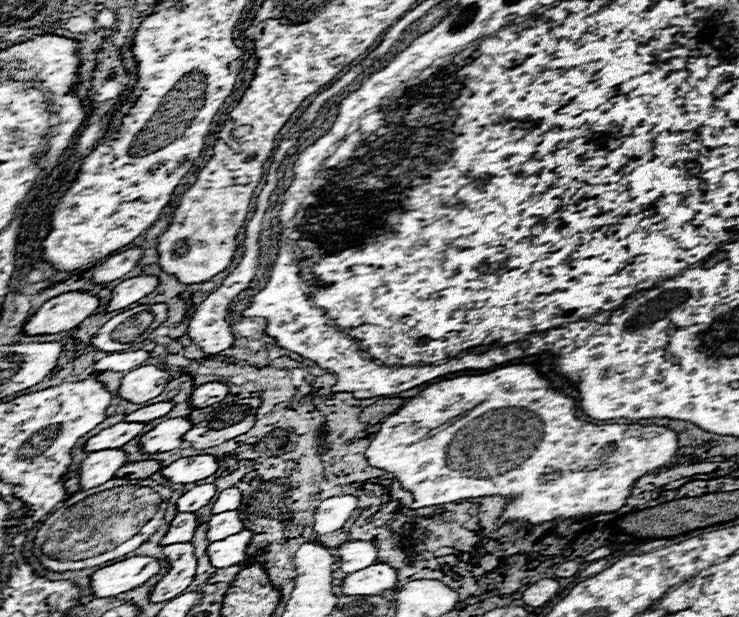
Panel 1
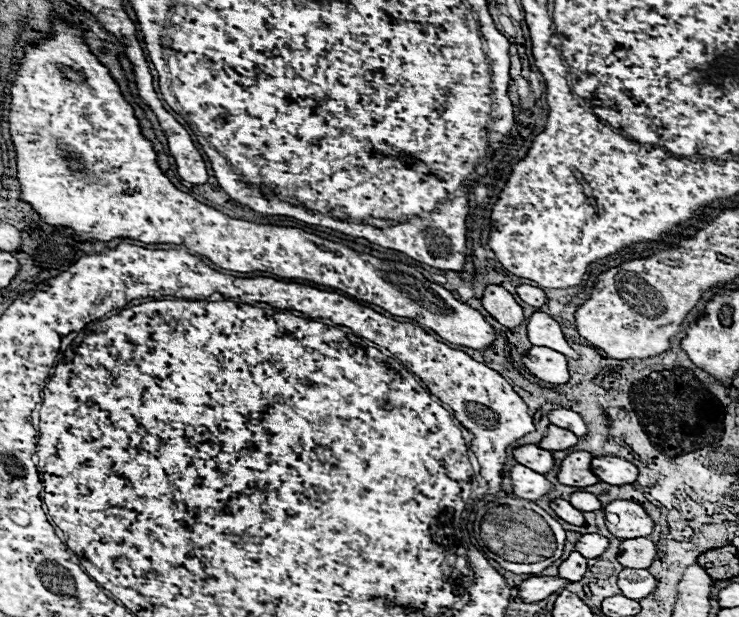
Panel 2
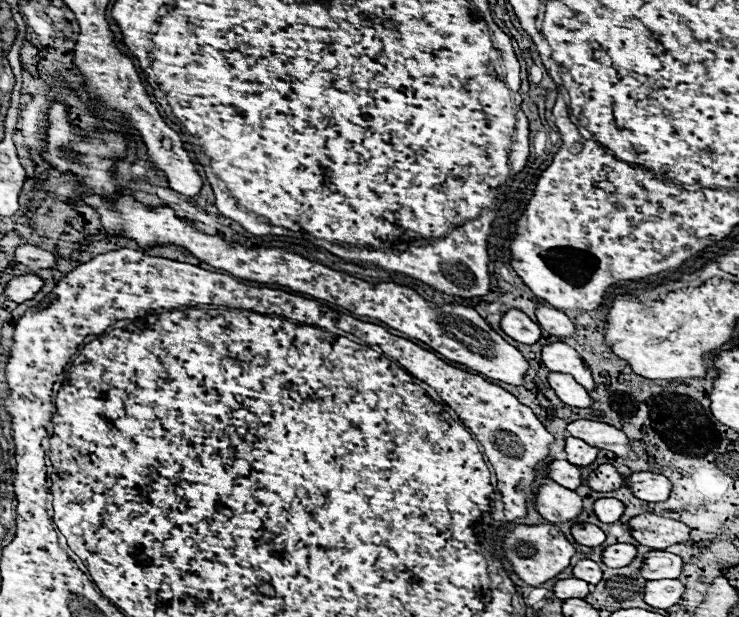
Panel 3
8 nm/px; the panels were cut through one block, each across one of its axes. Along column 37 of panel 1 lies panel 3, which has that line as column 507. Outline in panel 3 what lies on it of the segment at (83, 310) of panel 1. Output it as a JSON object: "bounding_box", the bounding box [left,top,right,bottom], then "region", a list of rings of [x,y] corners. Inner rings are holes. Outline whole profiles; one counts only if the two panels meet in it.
{"bounding_box":[500,310,542,344],"region":[[[508,310],[500,322],[502,330],[520,344],[536,344],[542,338],[540,326],[520,310]]]}

